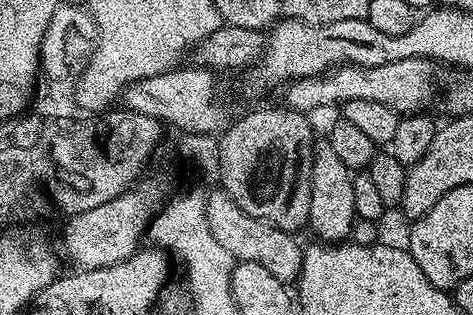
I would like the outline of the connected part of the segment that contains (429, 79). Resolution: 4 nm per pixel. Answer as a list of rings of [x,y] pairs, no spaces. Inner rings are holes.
[[[410,57],[397,59],[397,63],[381,63],[381,67],[361,67],[360,65],[340,65],[338,69],[324,73],[321,77],[302,77],[300,81],[292,81],[286,86],[286,108],[295,109],[298,113],[314,114],[314,109],[323,109],[326,105],[342,106],[344,101],[353,99],[373,99],[373,103],[385,103],[385,107],[400,115],[418,114],[426,110],[426,105],[435,97],[435,69],[426,57]]]

